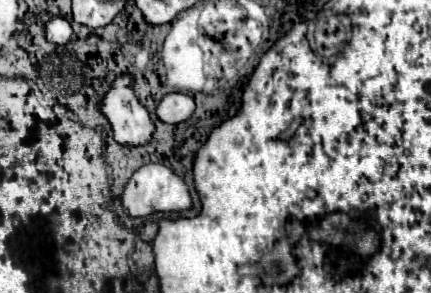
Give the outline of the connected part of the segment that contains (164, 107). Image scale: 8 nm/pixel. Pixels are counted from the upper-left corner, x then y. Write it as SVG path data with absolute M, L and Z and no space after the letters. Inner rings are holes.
M168 94L156 108L156 116L164 124L186 122L194 112L194 100L188 94Z

